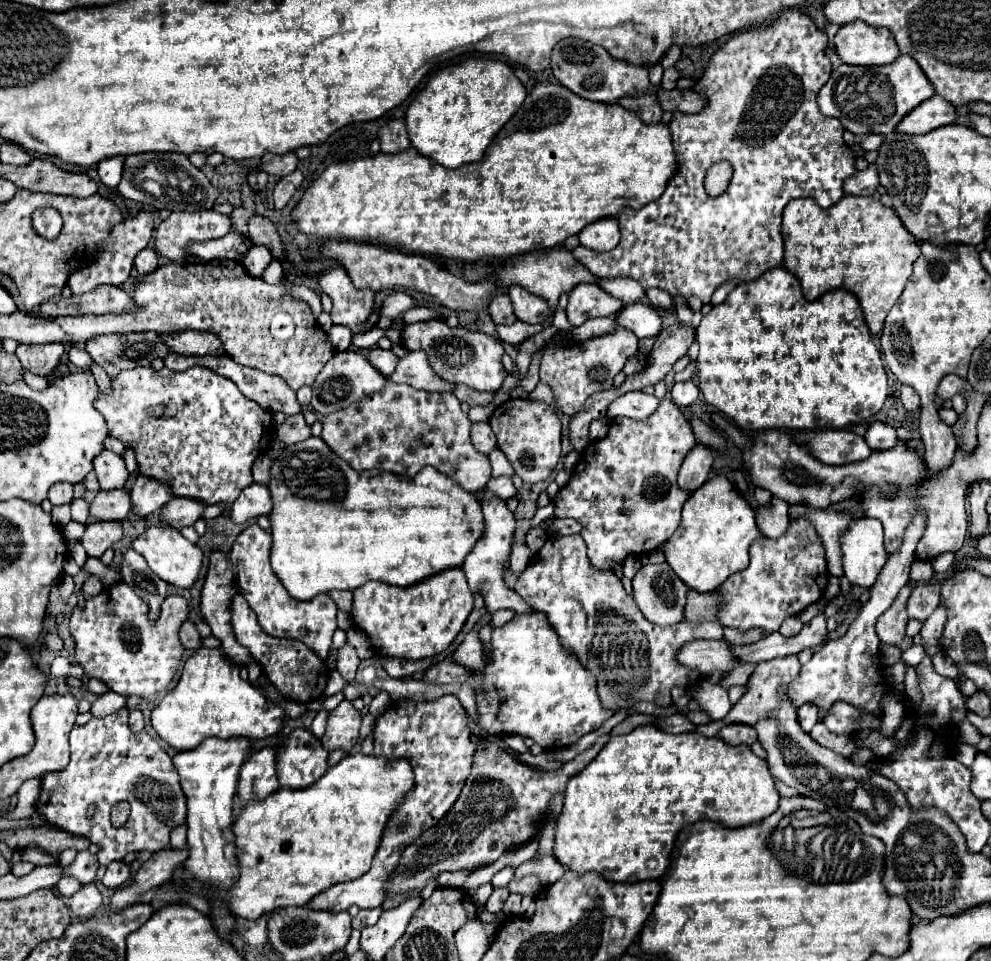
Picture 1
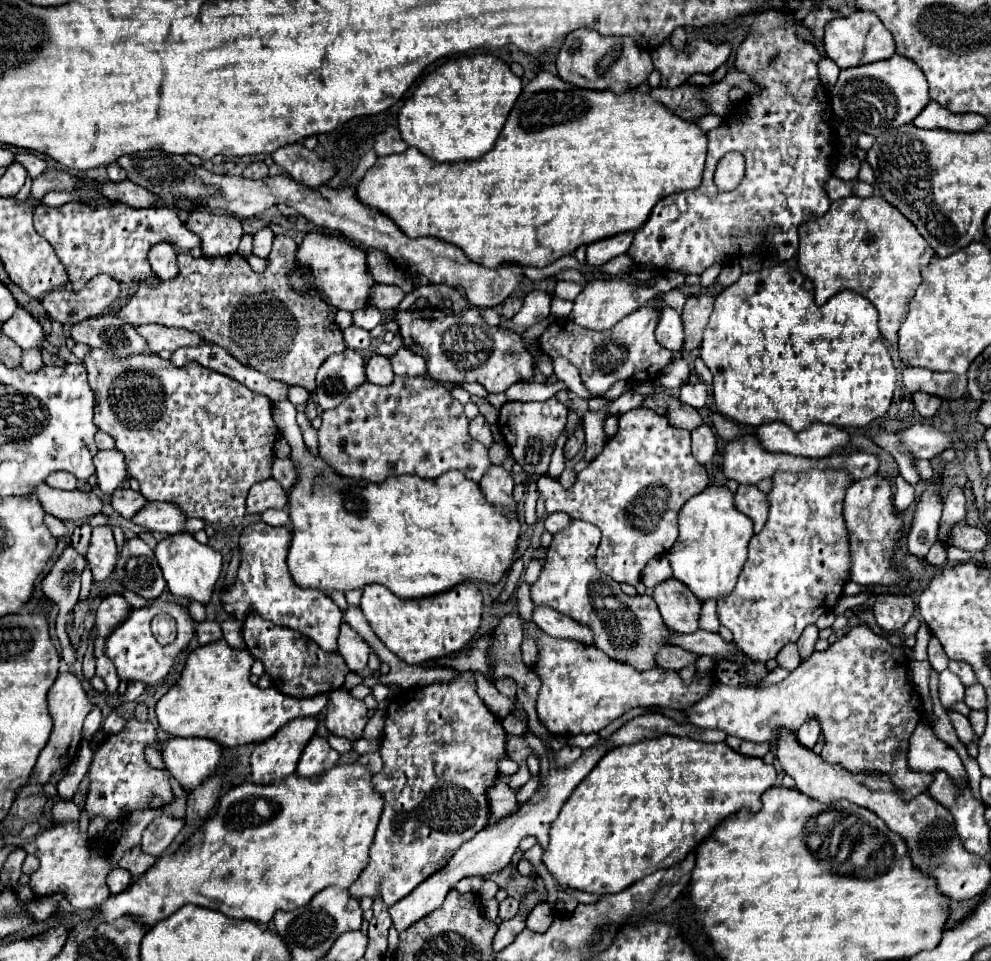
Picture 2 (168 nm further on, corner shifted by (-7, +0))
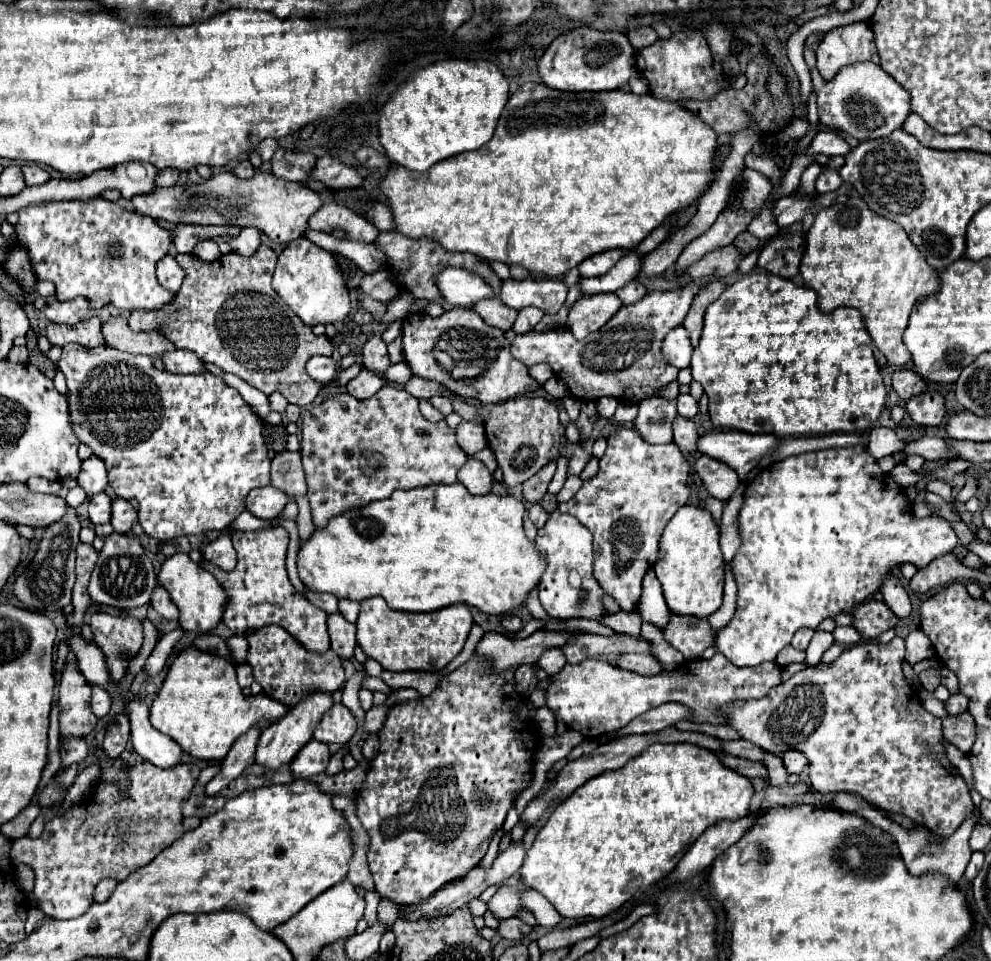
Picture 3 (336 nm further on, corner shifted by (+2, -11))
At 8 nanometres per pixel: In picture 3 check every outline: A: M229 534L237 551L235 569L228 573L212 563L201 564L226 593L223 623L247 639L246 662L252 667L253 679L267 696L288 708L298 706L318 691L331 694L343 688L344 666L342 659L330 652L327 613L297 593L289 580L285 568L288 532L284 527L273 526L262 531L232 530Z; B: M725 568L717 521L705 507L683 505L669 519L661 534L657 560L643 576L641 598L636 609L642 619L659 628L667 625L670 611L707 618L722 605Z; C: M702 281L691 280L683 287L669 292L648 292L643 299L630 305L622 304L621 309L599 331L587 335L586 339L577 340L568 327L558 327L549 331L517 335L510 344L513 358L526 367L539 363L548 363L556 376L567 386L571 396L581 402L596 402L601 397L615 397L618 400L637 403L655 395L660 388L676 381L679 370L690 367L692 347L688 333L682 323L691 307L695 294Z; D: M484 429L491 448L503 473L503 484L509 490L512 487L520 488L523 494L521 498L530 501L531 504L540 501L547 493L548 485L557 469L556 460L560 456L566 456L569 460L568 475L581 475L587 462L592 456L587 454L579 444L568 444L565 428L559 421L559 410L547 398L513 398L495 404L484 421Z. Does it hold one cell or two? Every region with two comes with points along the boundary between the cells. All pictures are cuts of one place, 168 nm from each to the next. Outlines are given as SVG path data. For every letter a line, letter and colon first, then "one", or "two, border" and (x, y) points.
A: two, border (245, 635), (248, 631), (266, 624), (275, 624), (286, 630), (307, 651), (329, 651)
B: two, border (652, 567), (659, 582), (662, 597), (670, 610)
C: two, border (681, 325), (672, 327), (663, 336), (659, 348), (661, 356), (678, 370)
D: two, border (555, 462), (550, 461), (544, 464), (520, 488)

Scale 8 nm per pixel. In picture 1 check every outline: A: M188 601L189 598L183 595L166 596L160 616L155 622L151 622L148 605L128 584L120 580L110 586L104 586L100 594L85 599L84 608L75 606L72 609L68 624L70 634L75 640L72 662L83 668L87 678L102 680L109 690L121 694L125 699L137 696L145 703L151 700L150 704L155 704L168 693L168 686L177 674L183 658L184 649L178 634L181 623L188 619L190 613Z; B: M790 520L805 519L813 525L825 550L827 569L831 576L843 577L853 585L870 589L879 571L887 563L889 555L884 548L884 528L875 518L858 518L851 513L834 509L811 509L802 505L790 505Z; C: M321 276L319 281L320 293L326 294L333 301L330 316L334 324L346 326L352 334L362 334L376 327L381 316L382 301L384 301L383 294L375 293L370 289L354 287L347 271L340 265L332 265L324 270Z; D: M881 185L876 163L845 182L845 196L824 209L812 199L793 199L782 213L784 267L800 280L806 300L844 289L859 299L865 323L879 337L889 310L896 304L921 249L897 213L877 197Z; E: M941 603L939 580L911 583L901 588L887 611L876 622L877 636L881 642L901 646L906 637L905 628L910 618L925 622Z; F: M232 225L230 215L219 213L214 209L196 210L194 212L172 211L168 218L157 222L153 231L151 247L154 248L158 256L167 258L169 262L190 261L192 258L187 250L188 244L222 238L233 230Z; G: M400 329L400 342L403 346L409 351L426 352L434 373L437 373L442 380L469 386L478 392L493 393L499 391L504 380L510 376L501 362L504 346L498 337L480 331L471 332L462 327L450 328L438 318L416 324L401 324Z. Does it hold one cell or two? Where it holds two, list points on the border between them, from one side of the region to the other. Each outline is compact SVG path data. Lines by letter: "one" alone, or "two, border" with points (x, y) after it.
A: one
B: two, border (854, 517), (838, 535), (840, 563), (844, 574)
C: one
D: two, border (845, 195), (860, 194), (867, 196), (873, 194), (876, 196)
E: two, border (915, 584), (905, 602), (905, 611), (909, 618)
F: one
G: one

